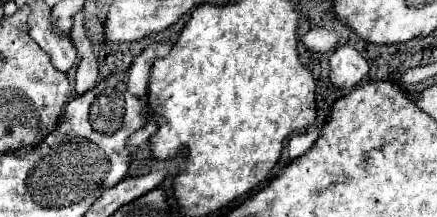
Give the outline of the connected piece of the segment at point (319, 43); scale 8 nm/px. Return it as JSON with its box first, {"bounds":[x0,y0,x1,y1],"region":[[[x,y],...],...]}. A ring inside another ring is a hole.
{"bounds":[302,28,338,54],"region":[[[314,28],[314,30],[310,30],[308,34],[302,36],[302,42],[306,44],[308,50],[326,54],[326,52],[332,52],[338,46],[338,36],[332,30]]]}

